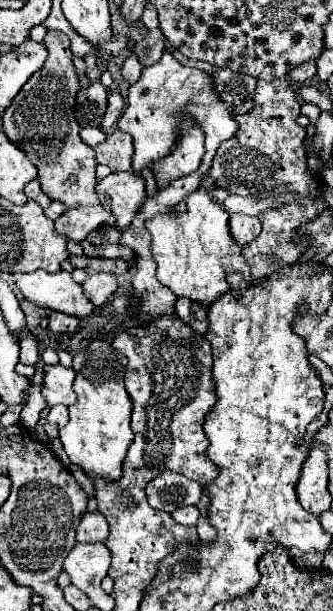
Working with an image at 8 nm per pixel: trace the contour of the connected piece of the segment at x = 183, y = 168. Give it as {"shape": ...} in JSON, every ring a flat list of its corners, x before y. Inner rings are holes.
{"shape":[[186,119,176,149,166,159,154,165,158,185,164,187,172,179,198,171,202,155,204,155,204,133,192,119]]}

